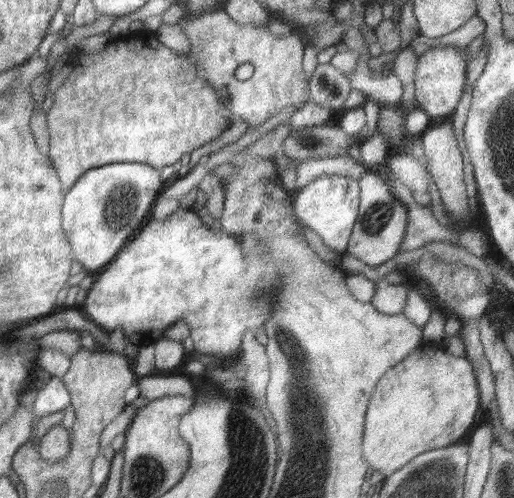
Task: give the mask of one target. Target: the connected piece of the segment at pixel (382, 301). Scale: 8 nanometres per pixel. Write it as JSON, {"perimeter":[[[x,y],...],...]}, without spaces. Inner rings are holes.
{"perimeter":[[[382,278],[376,283],[375,295],[371,303],[380,313],[387,316],[398,315],[404,313],[407,293],[409,293],[409,285],[393,285]]]}

